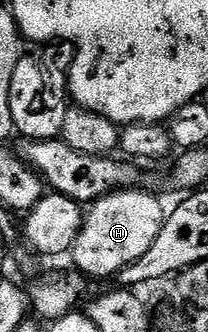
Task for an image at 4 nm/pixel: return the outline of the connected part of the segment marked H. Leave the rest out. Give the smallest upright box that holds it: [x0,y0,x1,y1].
[72,189,167,280]

